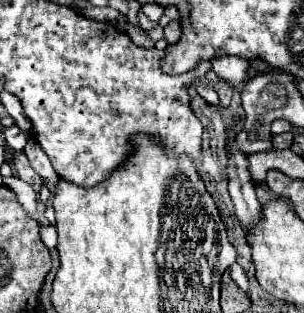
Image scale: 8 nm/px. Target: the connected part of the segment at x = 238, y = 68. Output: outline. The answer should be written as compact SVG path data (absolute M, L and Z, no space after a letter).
M218 57L218 59L212 61L212 69L214 69L216 75L218 75L220 79L224 79L228 85L238 87L238 85L242 85L242 81L244 81L244 75L246 75L248 65L244 67L240 57Z

